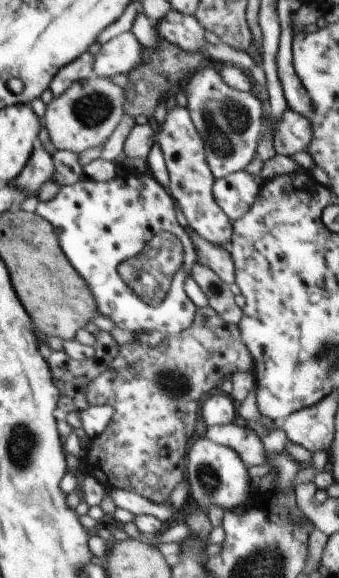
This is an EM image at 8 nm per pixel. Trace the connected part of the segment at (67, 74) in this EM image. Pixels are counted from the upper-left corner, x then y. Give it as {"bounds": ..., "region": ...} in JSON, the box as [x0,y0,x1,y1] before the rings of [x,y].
{"bounds":[50,53,94,97],"region":[[[82,53],[77,59],[62,67],[50,83],[54,97],[61,95],[73,82],[83,81],[93,75],[94,55]]]}

